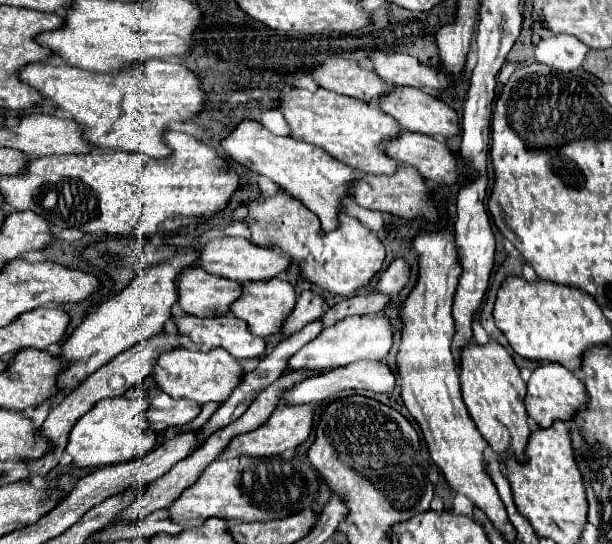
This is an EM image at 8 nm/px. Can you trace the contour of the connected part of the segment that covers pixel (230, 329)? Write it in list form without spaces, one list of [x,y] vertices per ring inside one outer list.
[[[181,315],[171,317],[177,333],[191,339],[201,351],[209,351],[211,347],[223,347],[235,359],[253,359],[263,357],[265,339],[251,335],[247,323],[237,317],[209,317],[201,319],[195,315]]]

